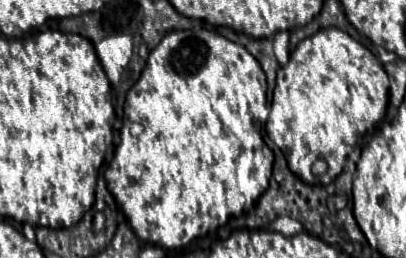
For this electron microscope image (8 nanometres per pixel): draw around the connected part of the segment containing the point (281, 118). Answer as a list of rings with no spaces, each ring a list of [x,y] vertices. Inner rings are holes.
[[[326,28],[326,30],[316,32],[316,34],[310,36],[310,38],[302,40],[302,42],[296,46],[296,50],[290,54],[290,62],[278,70],[276,86],[272,96],[272,106],[270,106],[270,114],[264,124],[266,130],[260,130],[260,134],[262,134],[262,139],[267,146],[268,140],[270,140],[274,146],[278,146],[278,148],[284,152],[286,162],[288,162],[288,168],[292,170],[294,176],[298,176],[298,178],[336,178],[336,176],[341,174],[343,171],[350,150],[354,148],[354,144],[358,142],[358,138],[362,138],[362,136],[366,135],[367,132],[370,132],[370,130],[374,128],[382,118],[384,118],[388,103],[389,77],[388,74],[384,72],[380,60],[378,60],[378,58],[376,58],[376,56],[374,56],[366,46],[362,46],[358,40],[354,40],[354,38],[348,36],[346,32],[342,32],[342,30],[338,30],[338,28]],[[318,158],[322,158],[322,160],[328,164],[328,172],[326,172],[324,176],[314,176],[314,174],[312,174],[312,164],[314,164]]]

